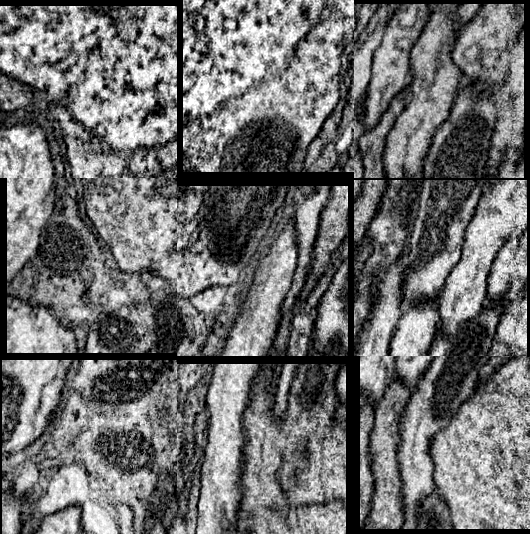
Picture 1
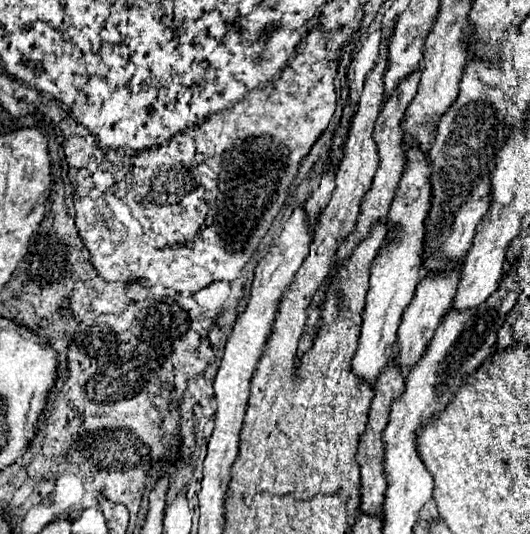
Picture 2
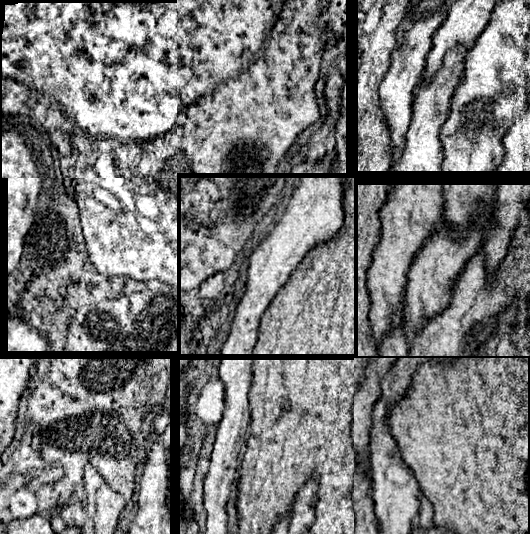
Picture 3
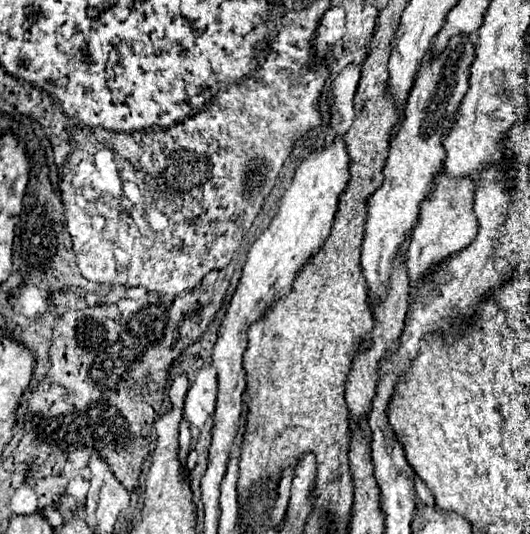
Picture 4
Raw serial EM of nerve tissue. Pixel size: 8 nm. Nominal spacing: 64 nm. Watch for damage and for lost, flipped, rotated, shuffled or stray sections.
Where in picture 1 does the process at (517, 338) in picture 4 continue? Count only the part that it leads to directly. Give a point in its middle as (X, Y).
(488, 463)

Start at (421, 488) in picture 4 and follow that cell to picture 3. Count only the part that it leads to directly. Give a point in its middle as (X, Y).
(427, 513)

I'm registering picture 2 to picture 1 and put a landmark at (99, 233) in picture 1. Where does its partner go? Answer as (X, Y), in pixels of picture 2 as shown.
(91, 244)

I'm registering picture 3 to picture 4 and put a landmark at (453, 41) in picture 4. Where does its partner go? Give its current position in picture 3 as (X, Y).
(457, 36)

